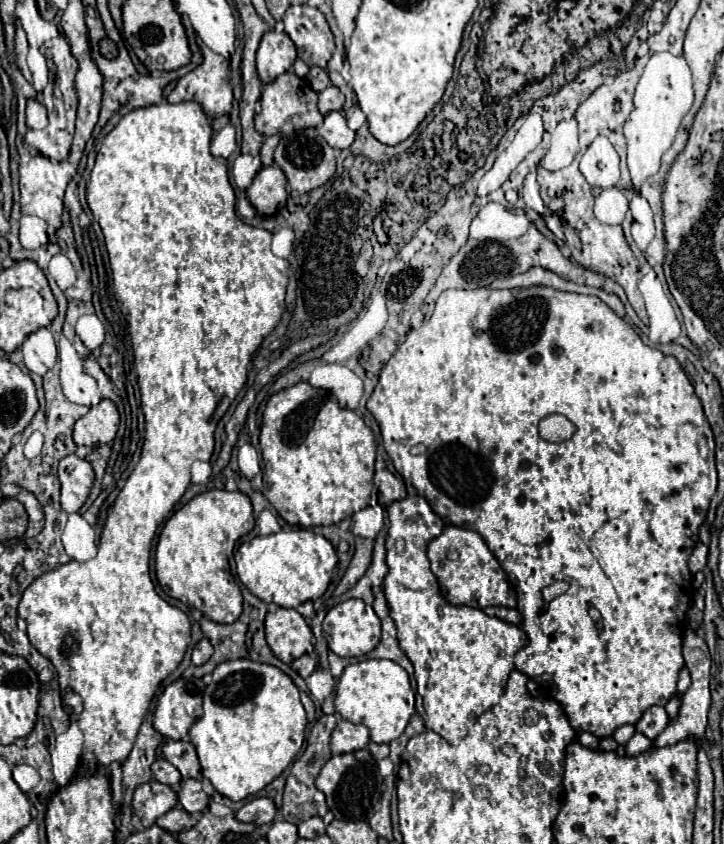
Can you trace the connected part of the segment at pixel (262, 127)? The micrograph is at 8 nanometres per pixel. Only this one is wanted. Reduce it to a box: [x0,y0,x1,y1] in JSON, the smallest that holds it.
[256,69,318,135]

